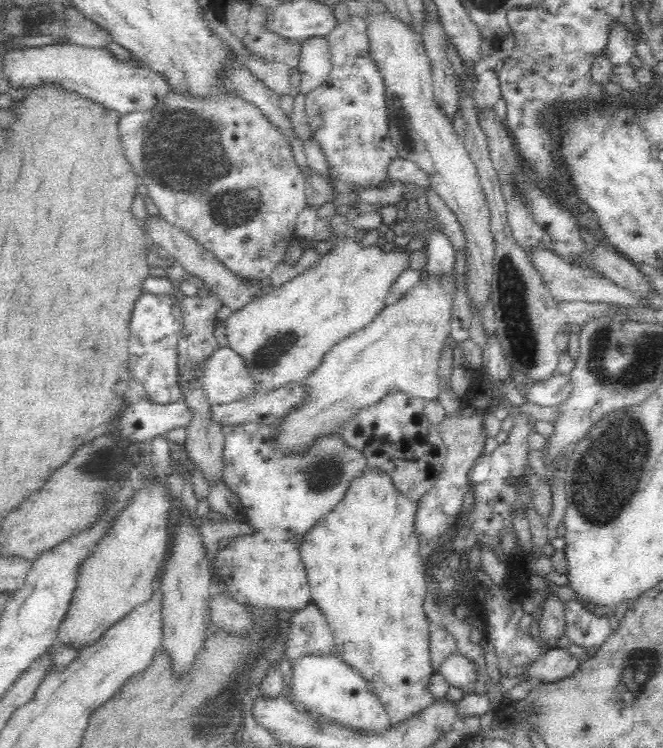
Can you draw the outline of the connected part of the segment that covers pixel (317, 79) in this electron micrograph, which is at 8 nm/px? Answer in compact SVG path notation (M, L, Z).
M312 35L301 39L298 68L302 76L299 92L304 95L324 81L332 68L330 42L325 35Z

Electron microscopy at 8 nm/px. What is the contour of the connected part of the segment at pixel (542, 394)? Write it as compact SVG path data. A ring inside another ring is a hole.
M557 374L548 382L538 384L528 383L527 397L519 397L522 401L531 402L540 406L558 406L564 404L574 394L574 381L572 377Z

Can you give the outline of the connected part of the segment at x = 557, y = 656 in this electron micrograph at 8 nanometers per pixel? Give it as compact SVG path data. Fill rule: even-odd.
M551 648L542 658L536 660L526 674L533 684L541 682L554 682L572 676L582 660L578 659L567 648Z

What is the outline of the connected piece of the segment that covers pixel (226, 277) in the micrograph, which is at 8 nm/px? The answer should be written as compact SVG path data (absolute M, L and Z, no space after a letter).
M149 217L145 222L145 232L149 240L154 240L154 242L166 248L168 253L173 256L175 263L182 265L189 274L200 277L204 282L204 286L211 293L217 295L222 304L229 306L233 310L244 308L262 294L262 290L264 290L262 279L244 277L229 269L212 251L196 242L181 228L168 224L162 217Z

